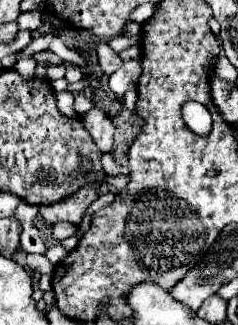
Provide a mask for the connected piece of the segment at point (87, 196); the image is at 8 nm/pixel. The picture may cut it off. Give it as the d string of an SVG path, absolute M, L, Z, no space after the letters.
M81 188L77 193L69 195L67 199L55 205L39 207L39 213L47 225L55 225L57 221L71 221L79 223L85 209L97 199L97 191L91 188Z

